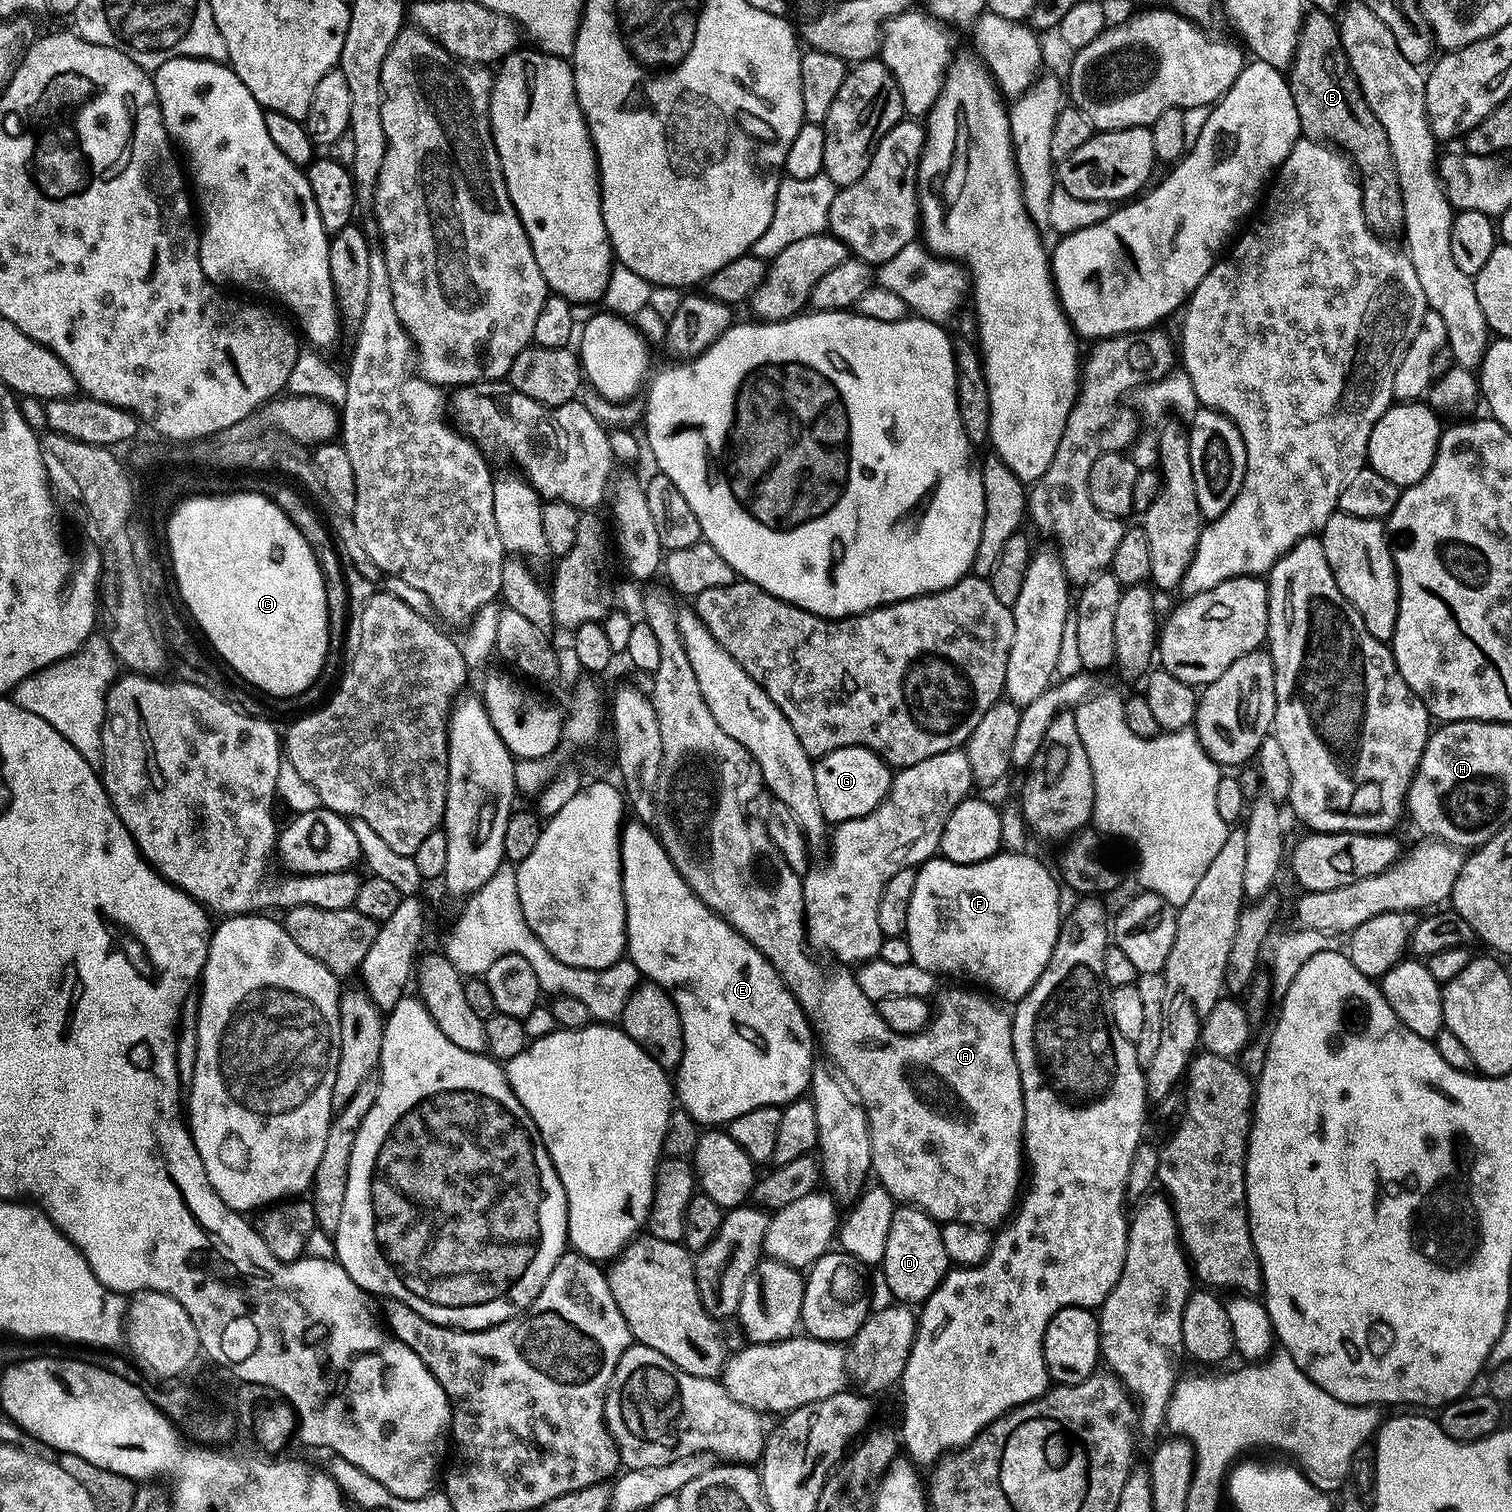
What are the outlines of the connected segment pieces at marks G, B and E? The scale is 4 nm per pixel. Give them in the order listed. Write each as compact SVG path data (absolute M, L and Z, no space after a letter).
M846 746L827 752L825 756L819 757L813 763L812 769L814 770L814 786L818 790L818 806L822 806L825 821L832 826L870 814L870 810L877 808L886 798L894 775L893 769L877 752L858 746Z
M1309 11L1300 24L1298 46L1291 64L1286 69L1290 94L1294 94L1294 107L1298 110L1300 135L1305 140L1313 140L1319 144L1327 142L1335 146L1349 157L1358 173L1362 190L1362 208L1366 214L1366 222L1373 232L1381 238L1392 238L1404 227L1404 211L1402 210L1402 190L1398 186L1398 170L1394 166L1394 154L1390 154L1390 141L1386 138L1386 130L1378 118L1374 118L1374 110L1360 93L1360 83L1352 73L1350 62L1342 50L1340 30L1335 19L1331 20L1328 12Z
M632 818L623 825L620 833L620 865L622 866L624 905L626 906L627 959L634 962L634 966L642 973L645 981L668 991L682 1022L682 1034L684 1035L682 1062L674 1072L674 1092L678 1097L679 1107L691 1114L697 1124L701 1126L724 1126L728 1121L738 1118L738 1114L746 1114L755 1108L783 1106L789 1104L791 1100L801 1099L809 1091L812 1083L814 1029L800 1008L800 1003L790 994L790 990L774 970L774 966L770 966L766 957L748 939L735 932L722 917L716 915L714 910L710 910L710 906L703 904L694 894L694 890L690 890L690 886L682 878L682 874L678 874L674 862L670 862L666 850L660 845L660 837L645 821Z

